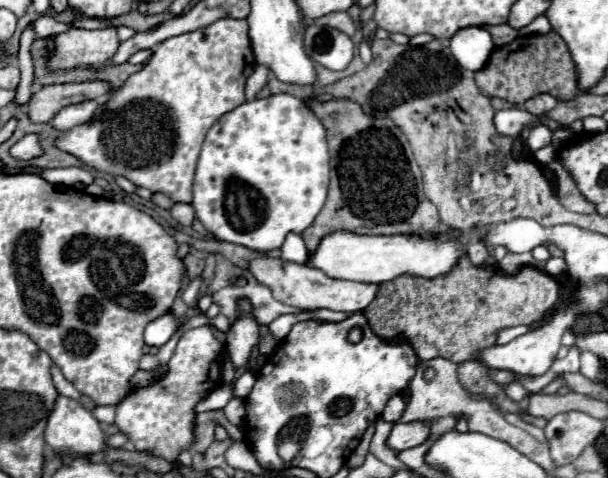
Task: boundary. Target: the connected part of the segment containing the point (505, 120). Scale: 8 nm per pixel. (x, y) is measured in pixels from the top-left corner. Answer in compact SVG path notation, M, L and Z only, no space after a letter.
M508 108L508 110L498 110L494 116L494 124L500 134L508 134L510 138L516 138L524 126L534 126L538 124L538 118L526 112L524 108Z

